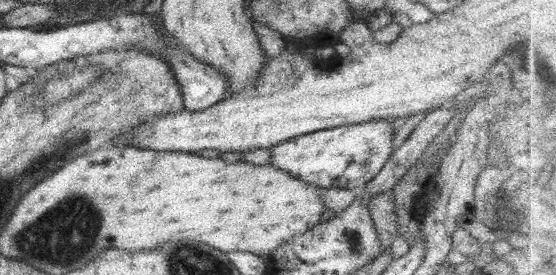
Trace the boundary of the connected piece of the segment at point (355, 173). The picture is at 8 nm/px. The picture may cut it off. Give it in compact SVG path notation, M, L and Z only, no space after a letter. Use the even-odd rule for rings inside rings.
M376 120L331 127L311 134L299 135L273 146L271 165L286 171L303 183L319 188L362 189L385 166L393 148L395 120Z

